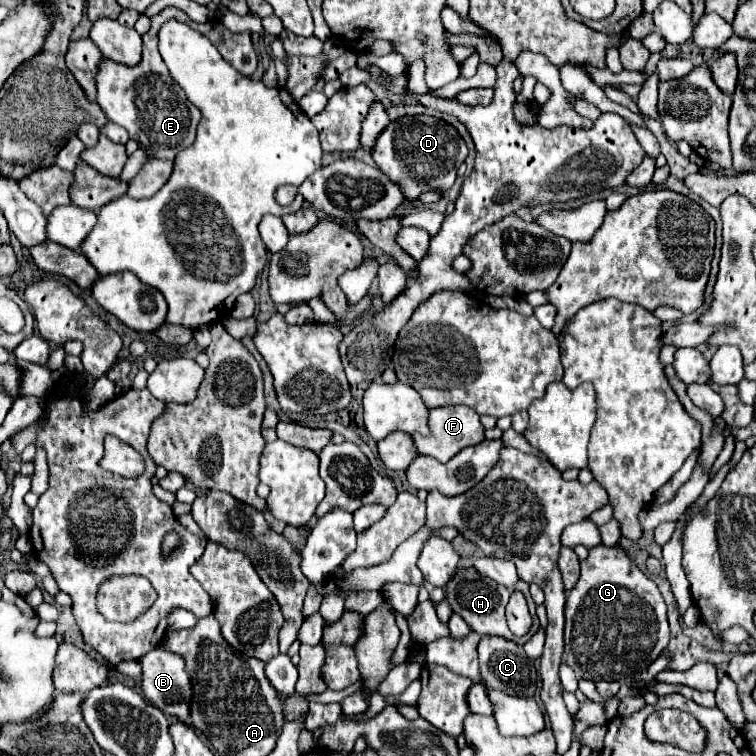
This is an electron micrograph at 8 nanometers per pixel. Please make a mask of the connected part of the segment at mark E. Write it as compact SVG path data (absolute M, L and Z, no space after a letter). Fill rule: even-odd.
M163 8L151 18L149 32L143 34L141 64L127 68L127 64L117 64L113 60L101 58L99 72L95 76L97 104L101 106L105 116L111 122L123 126L129 132L129 136L139 142L141 148L153 152L149 156L161 160L173 160L183 148L191 146L195 140L195 128L201 120L201 110L195 104L191 104L183 88L171 80L163 58L157 54L157 32L167 18L179 18L185 24L195 24L181 8Z

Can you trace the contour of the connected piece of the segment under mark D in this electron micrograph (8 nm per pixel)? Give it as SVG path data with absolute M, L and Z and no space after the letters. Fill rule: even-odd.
M401 116L385 126L381 136L377 136L371 158L377 168L381 168L393 182L401 184L407 200L417 200L421 192L439 190L445 192L453 186L457 168L467 158L467 144L455 130L435 116Z

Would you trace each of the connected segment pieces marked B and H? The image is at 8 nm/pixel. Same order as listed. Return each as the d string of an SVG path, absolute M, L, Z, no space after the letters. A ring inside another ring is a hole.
M155 648L153 652L147 652L145 656L141 656L141 666L143 666L143 680L141 680L141 692L143 696L157 706L159 710L163 710L169 716L179 718L181 722L189 720L189 698L191 698L191 682L189 676L185 672L185 662L181 656Z
M459 566L457 572L453 574L453 580L449 580L449 584L445 586L445 598L449 600L453 612L459 614L473 632L477 632L481 636L495 634L495 636L503 636L507 640L525 644L533 634L517 638L517 636L513 636L513 632L509 632L507 622L505 622L505 606L507 606L511 594L513 594L513 588L505 588L505 586L489 580L487 576L481 576L473 566L469 566L469 568Z

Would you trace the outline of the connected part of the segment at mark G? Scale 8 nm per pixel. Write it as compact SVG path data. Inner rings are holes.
M603 544L589 548L589 556L581 560L581 576L569 592L565 604L565 662L579 678L593 682L615 680L623 684L623 680L629 680L637 672L649 668L649 664L669 644L669 624L665 612L667 606L657 584L643 574L621 548L609 548Z

